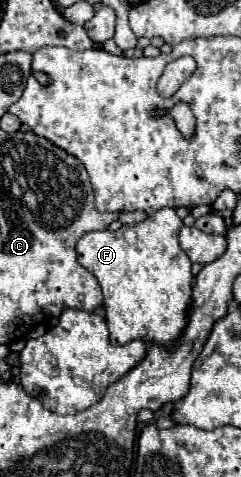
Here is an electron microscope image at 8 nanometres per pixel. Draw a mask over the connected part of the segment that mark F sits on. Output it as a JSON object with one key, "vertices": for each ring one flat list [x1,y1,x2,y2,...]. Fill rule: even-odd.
{"vertices":[[160,208,158,212,150,214,144,222,138,224,124,224,120,230,98,230,84,234,78,244,78,262,90,270,104,292,105,319,110,330,110,342,122,346,134,338,142,338,148,344,164,344,172,346,180,336,182,328,186,326,186,310,190,306,192,296,192,272,190,272,190,258,178,246,178,230,182,220,172,208]]}

